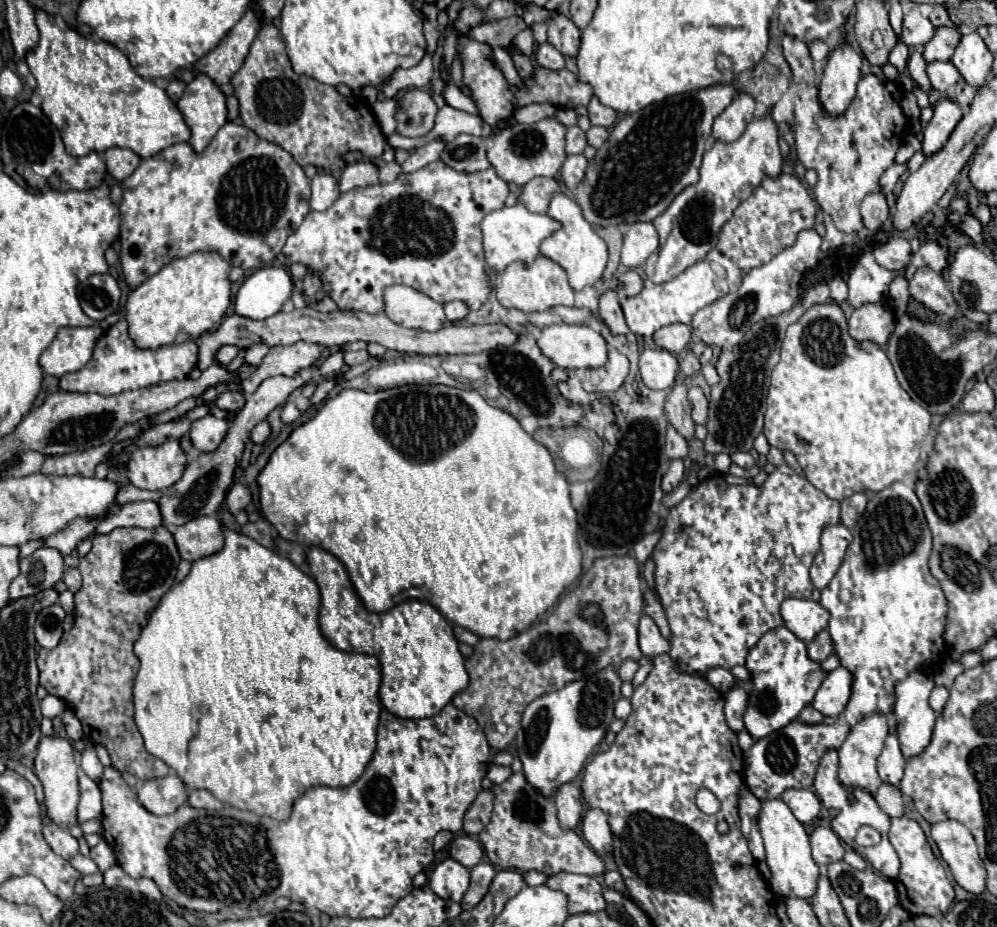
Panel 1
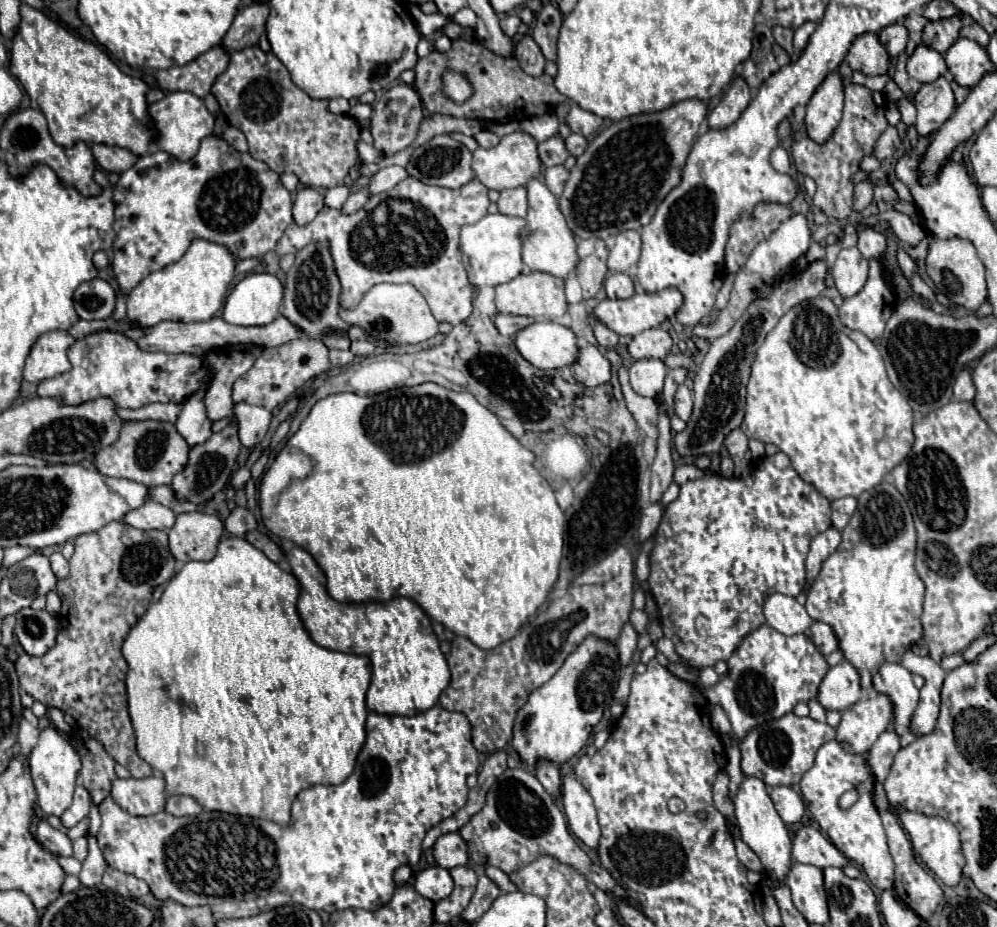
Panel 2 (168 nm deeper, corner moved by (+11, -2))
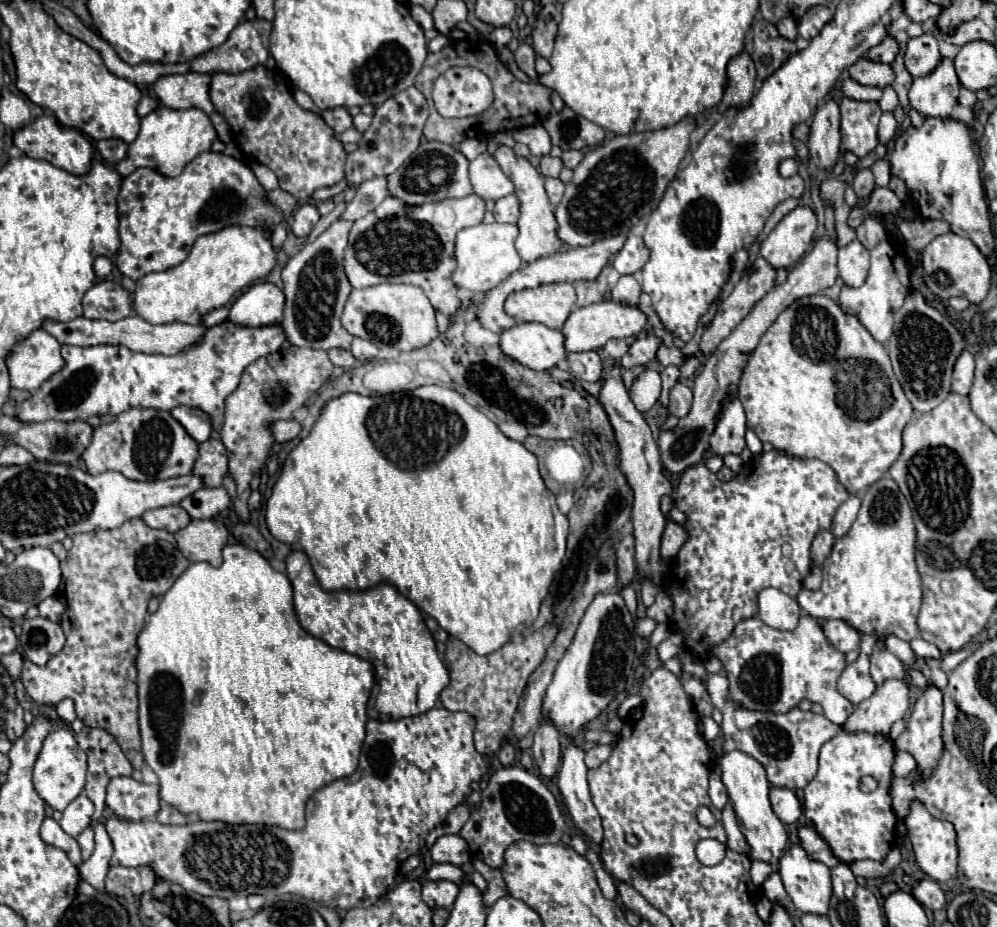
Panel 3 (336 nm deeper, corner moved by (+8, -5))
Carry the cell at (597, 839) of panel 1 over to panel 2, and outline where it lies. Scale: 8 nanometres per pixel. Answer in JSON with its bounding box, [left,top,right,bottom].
[563,777,599,849]

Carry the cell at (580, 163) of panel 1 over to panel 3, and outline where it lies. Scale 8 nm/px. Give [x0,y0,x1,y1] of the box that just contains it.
[544,178,564,206]

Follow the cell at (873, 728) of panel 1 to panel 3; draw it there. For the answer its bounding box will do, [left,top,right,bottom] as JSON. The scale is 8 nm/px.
[846,678,910,734]

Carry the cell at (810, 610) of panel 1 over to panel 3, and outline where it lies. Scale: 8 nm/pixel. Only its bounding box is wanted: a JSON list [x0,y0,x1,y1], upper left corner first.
[758,588,800,630]

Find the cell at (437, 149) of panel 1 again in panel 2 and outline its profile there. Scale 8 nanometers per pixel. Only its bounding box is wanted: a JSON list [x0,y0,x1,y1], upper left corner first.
[369,165,407,195]

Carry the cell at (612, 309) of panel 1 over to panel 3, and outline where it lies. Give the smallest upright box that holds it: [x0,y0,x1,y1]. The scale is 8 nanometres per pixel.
[604,340,628,360]

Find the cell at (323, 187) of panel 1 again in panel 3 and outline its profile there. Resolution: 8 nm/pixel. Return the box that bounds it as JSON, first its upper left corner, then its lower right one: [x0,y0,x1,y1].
[292,204,320,238]

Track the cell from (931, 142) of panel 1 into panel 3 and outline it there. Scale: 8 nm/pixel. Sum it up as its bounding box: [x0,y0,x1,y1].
[910,58,960,118]

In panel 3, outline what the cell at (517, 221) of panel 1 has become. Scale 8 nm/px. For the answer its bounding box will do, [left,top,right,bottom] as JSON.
[452,224,522,292]

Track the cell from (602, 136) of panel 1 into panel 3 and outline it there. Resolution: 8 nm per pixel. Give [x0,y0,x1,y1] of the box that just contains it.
[560,150,582,170]

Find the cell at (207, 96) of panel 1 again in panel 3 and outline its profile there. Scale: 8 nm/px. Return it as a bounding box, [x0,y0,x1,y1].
[116,106,216,178]

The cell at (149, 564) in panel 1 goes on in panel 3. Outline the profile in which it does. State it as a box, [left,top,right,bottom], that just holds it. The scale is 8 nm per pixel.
[22,518,188,768]

